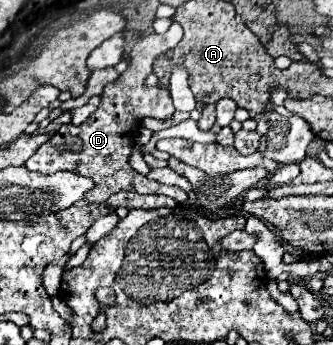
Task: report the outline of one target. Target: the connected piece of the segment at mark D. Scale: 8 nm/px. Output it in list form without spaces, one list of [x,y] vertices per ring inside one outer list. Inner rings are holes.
[[[173,22],[167,34],[149,34],[141,42],[137,42],[129,54],[129,68],[115,82],[105,86],[97,110],[81,126],[73,126],[73,124],[61,126],[59,132],[25,162],[25,166],[41,174],[71,170],[75,174],[93,178],[97,186],[95,190],[91,190],[91,194],[87,194],[85,198],[87,202],[105,202],[111,194],[117,194],[121,190],[133,190],[139,194],[163,194],[173,198],[179,204],[187,204],[189,200],[187,192],[181,190],[179,186],[165,186],[147,180],[143,174],[135,172],[129,166],[129,154],[137,142],[141,120],[147,116],[165,120],[171,118],[175,112],[169,90],[145,86],[145,78],[151,74],[153,60],[159,54],[175,48],[181,42],[181,38],[183,38],[183,28],[177,22]]]

